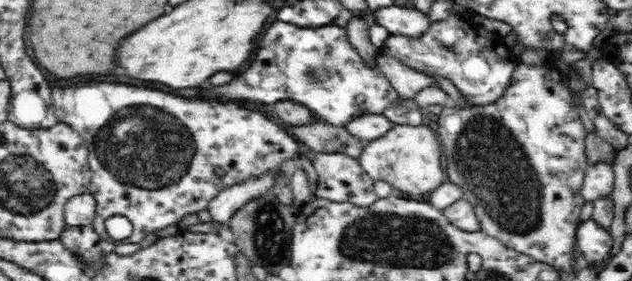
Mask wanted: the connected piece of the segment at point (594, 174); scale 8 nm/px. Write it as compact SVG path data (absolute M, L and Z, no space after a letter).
M606 163L590 165L585 171L585 181L581 185L581 196L585 203L595 203L597 200L611 198L614 188L614 175L612 166Z

